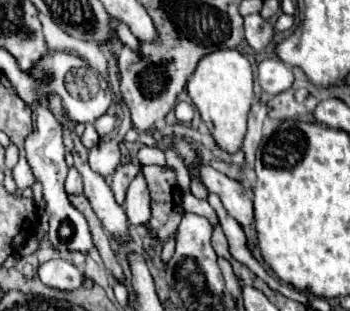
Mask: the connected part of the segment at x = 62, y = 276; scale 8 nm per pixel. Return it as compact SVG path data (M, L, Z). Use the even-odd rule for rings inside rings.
M54 258L54 260L40 264L38 276L46 286L62 290L62 292L78 290L84 284L82 270L76 268L72 262L62 260L62 258Z

